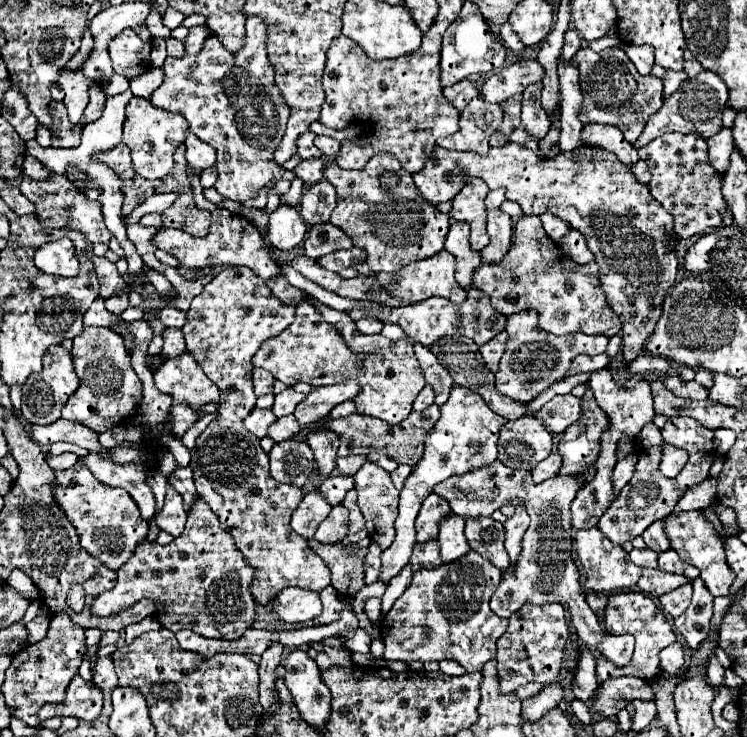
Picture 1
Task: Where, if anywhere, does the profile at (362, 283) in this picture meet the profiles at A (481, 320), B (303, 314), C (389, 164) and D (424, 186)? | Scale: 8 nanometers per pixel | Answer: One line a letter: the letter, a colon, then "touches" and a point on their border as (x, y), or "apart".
A: touches (430, 298)
B: apart
C: touches (409, 263)
D: apart

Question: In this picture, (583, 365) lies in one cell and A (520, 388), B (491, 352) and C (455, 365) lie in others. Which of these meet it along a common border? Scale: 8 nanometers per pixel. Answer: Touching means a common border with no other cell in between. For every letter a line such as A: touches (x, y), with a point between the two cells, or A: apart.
A: touches (579, 355)
B: apart
C: touches (577, 373)

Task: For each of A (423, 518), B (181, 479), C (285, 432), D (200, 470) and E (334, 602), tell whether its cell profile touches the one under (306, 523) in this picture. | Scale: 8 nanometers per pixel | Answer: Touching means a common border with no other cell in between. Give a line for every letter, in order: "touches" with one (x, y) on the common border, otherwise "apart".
A: apart
B: apart
C: apart
D: touches (290, 521)
E: apart

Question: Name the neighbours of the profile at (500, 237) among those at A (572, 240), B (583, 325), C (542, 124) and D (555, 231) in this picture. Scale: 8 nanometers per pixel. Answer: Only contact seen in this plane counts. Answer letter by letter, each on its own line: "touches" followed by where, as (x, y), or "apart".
A: apart
B: touches (507, 251)
C: apart
D: apart

